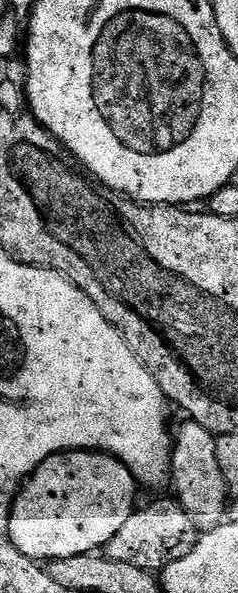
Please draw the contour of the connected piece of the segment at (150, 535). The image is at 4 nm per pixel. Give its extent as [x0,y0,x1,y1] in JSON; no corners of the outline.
[104,499,199,571]

